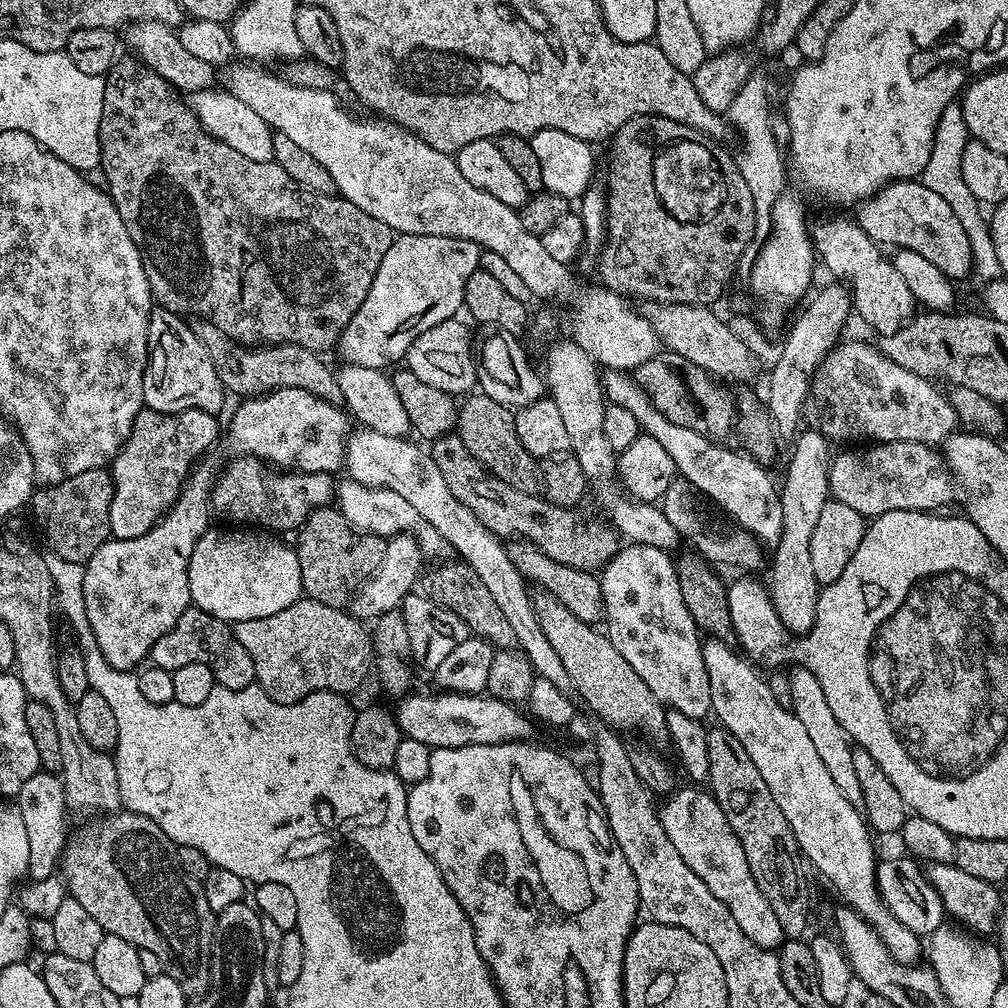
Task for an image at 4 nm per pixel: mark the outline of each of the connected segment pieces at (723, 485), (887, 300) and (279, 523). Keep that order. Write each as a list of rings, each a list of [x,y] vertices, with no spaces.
[[[605,371],[602,376],[602,387],[605,401],[608,404],[617,404],[623,406],[625,410],[630,410],[630,414],[634,414],[634,419],[638,421],[641,433],[654,438],[666,450],[666,453],[670,454],[677,473],[687,480],[701,497],[709,496],[730,519],[737,520],[735,523],[749,535],[755,537],[761,545],[776,545],[782,538],[782,502],[777,481],[776,483],[772,481],[771,474],[764,469],[767,467],[761,461],[740,450],[731,452],[730,449],[724,448],[728,446],[723,446],[715,440],[698,434],[698,430],[686,430],[686,426],[678,426],[675,422],[670,422],[670,418],[666,418],[666,414],[662,414],[662,410],[658,410],[658,406],[650,402],[648,395],[636,385],[635,379],[627,371]]]
[[[832,218],[820,220],[811,227],[813,247],[829,272],[838,280],[847,280],[852,297],[853,313],[879,337],[893,336],[903,323],[916,312],[916,303],[910,288],[902,279],[891,259],[882,254],[883,249],[870,239],[853,219]]]
[[[240,454],[225,466],[212,488],[212,507],[217,517],[225,516],[236,526],[255,526],[272,534],[295,533],[306,517],[315,510],[331,505],[334,500],[334,480],[326,472],[272,470],[267,472],[248,454]]]

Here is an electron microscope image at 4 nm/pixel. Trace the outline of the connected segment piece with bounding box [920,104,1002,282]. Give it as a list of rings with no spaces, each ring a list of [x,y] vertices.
[[[951,104],[942,112],[938,126],[935,128],[934,142],[931,144],[930,158],[923,168],[920,181],[928,190],[940,195],[950,205],[950,210],[957,215],[958,222],[970,239],[973,275],[978,276],[983,282],[991,282],[1001,277],[1002,270],[998,264],[998,257],[991,239],[989,221],[980,214],[982,206],[974,198],[966,184],[962,181],[962,153],[969,142],[968,127],[964,115],[958,104]]]

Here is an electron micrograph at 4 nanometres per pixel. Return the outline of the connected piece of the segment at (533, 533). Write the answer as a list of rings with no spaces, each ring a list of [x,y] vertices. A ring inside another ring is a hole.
[[[458,434],[440,436],[431,443],[430,451],[454,498],[462,502],[496,536],[525,538],[555,561],[590,573],[601,571],[608,560],[619,552],[622,546],[620,536],[611,525],[580,524],[571,515],[573,513],[570,508],[554,505],[537,493],[514,490],[508,483],[492,476],[486,467],[470,454]]]

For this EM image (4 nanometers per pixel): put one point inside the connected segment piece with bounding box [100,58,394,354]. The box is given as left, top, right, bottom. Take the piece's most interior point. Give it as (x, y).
(198, 210)

